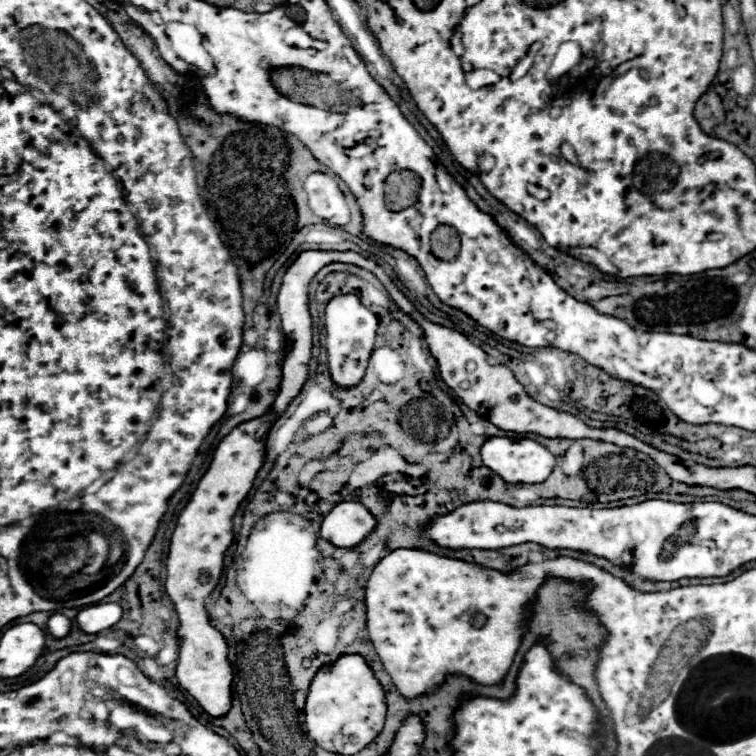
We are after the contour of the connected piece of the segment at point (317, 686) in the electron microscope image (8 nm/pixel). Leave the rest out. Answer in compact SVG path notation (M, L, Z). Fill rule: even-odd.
M345 654L345 658L341 656L341 662L335 662L335 666L331 664L319 668L309 686L303 713L303 727L315 744L335 754L353 755L363 750L369 742L373 742L383 730L387 716L387 700L381 682L375 678L365 658L359 654Z

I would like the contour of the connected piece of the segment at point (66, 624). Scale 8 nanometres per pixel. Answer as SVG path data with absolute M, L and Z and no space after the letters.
M55 612L55 614L49 618L49 622L47 622L47 630L49 630L49 634L51 634L53 638L61 640L61 638L65 638L65 636L71 632L71 620L69 620L65 614Z

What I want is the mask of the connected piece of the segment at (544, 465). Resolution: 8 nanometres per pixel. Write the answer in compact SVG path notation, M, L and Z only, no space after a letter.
M489 438L481 448L481 458L483 458L483 464L489 470L493 470L497 476L501 476L507 484L541 484L551 476L555 468L555 456L539 442L529 438L523 438L523 440Z

